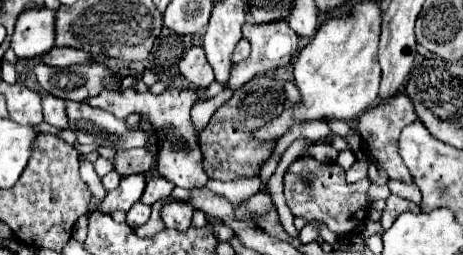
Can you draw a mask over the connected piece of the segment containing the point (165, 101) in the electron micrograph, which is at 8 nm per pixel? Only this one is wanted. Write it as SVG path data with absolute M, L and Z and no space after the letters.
M126 89L122 93L102 91L102 95L86 99L86 103L90 107L106 109L120 119L128 117L130 113L146 115L162 139L160 153L158 153L158 165L156 165L158 173L178 187L192 189L192 187L204 187L208 181L208 175L202 169L202 153L200 153L200 145L198 145L198 133L194 131L194 125L190 119L190 109L196 99L198 99L198 93L192 89L180 89L180 91L168 89L162 95L152 95L150 91L134 93L134 89Z

